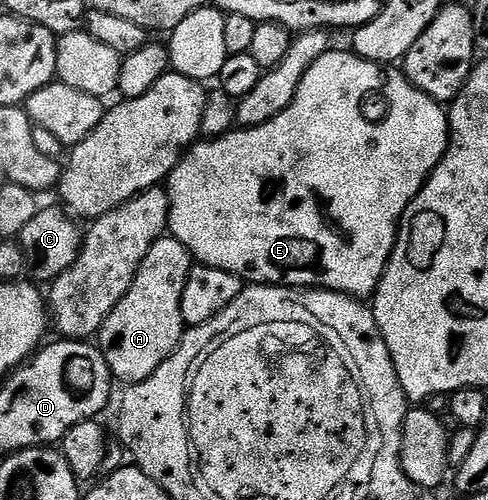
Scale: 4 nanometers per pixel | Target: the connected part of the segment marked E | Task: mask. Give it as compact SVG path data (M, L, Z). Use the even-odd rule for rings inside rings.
M331 50L325 52L320 58L316 58L310 64L310 69L304 74L304 78L300 82L300 86L296 90L296 94L292 98L292 102L288 106L288 110L284 110L274 120L269 120L266 124L261 124L255 128L239 127L237 130L226 132L222 136L203 139L201 142L195 143L190 151L182 157L173 170L171 170L168 177L168 183L165 185L166 193L170 199L170 226L168 229L169 235L175 236L182 245L190 251L191 257L198 264L207 264L213 268L220 270L228 270L232 274L236 274L244 282L249 282L251 285L256 284L272 284L279 288L323 288L329 292L343 292L346 296L355 298L370 298L373 297L374 292L378 288L380 278L384 274L384 270L390 261L390 255L394 249L395 242L398 241L398 227L402 224L402 216L408 210L408 206L416 198L416 194L420 194L420 190L428 182L428 178L436 170L436 166L444 158L446 147L450 144L450 122L448 119L448 112L443 105L434 100L428 94L424 94L416 85L411 84L410 79L407 78L405 71L399 70L394 66L386 66L360 58L352 50L346 52L337 52Z

